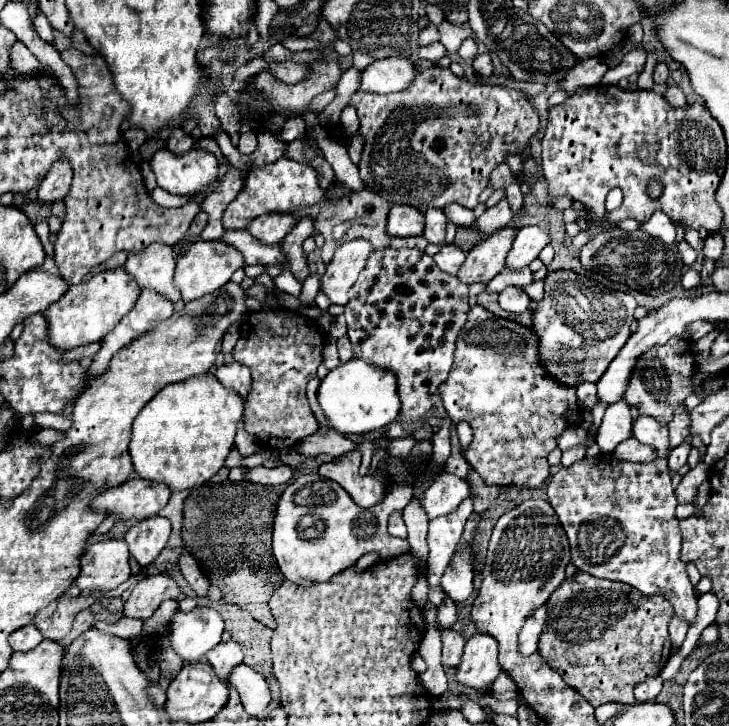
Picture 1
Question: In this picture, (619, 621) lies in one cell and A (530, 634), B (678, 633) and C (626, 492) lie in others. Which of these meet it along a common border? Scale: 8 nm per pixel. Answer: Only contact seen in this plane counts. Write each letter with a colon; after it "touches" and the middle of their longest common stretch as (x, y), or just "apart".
A: touches (541, 627)
B: touches (668, 630)
C: touches (630, 586)

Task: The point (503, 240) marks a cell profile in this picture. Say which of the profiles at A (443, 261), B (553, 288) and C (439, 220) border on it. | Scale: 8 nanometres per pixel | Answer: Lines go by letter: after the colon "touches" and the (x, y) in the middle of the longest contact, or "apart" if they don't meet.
A: touches (461, 264)
B: apart
C: apart

